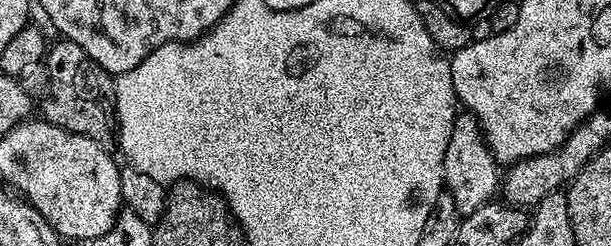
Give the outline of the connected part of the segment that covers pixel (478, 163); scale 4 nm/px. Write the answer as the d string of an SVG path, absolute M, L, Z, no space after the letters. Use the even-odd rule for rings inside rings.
M468 113L458 114L451 129L451 141L447 141L447 153L443 153L444 190L455 201L458 216L470 215L490 202L499 191L499 164L491 149L485 144L485 134L477 118Z

